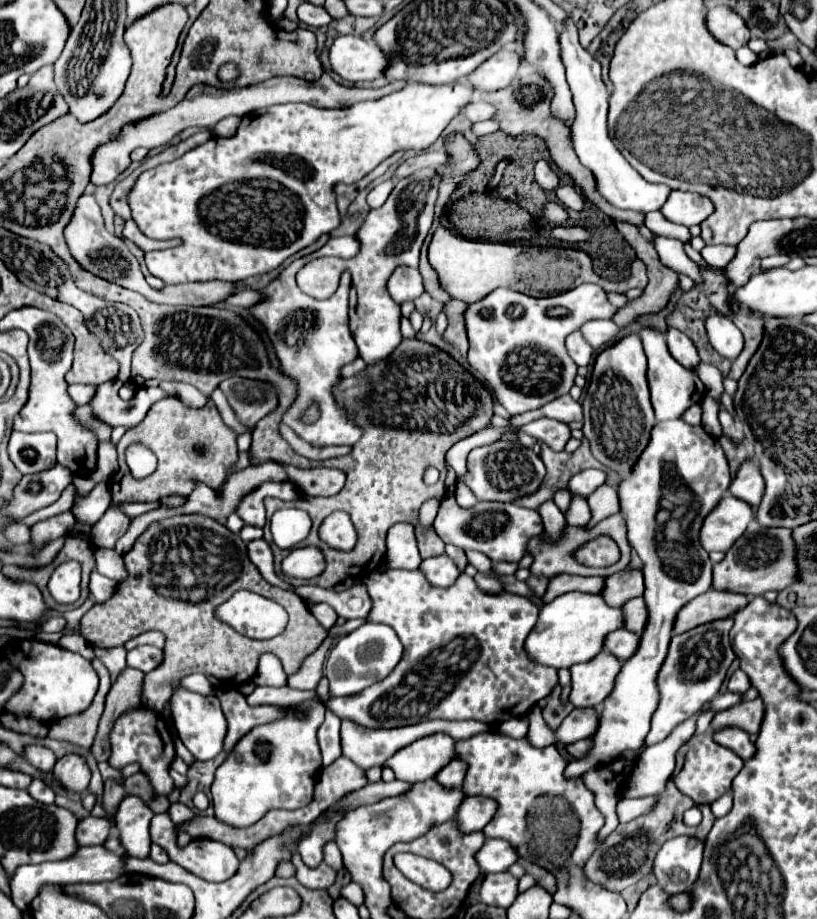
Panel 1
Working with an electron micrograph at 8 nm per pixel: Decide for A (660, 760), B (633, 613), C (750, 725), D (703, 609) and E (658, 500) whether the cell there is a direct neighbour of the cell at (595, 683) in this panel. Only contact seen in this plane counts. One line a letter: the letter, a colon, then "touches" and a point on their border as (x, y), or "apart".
A: apart
B: apart
C: apart
D: apart
E: touches (613, 687)

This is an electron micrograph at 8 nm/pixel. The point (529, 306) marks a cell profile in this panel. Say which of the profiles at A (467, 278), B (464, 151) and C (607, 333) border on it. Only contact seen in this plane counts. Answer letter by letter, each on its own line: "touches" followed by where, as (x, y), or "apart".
A: touches (536, 296)
B: apart
C: touches (593, 318)

